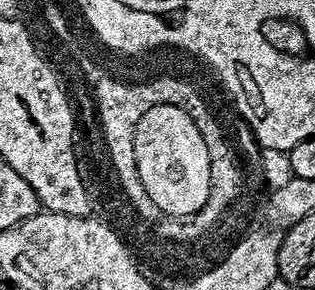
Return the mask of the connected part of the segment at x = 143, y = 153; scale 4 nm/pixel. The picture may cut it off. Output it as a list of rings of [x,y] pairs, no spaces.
[[[154,105],[135,128],[135,162],[147,199],[171,219],[193,216],[209,199],[209,149],[201,131],[179,105]]]

